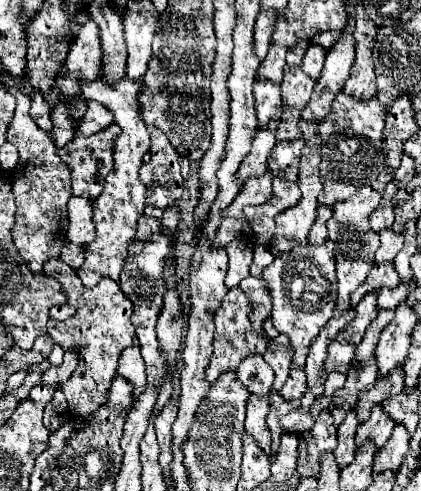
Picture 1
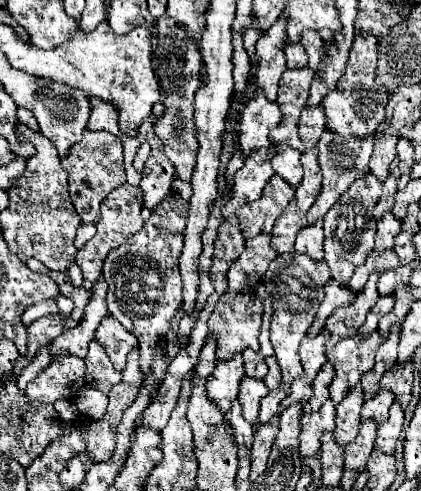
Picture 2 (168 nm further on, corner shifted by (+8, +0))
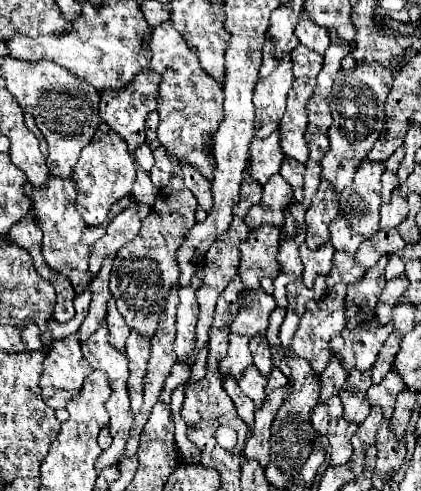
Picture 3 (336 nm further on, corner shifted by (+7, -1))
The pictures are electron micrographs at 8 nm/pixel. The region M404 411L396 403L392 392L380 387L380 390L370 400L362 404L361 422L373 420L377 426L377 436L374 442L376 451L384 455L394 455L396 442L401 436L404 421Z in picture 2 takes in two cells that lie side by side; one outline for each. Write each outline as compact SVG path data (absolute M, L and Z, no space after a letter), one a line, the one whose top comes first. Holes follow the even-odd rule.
M380 387L380 390L370 400L365 400L362 404L360 420L361 422L373 420L377 427L384 424L389 417L389 409L395 402L392 392Z
M396 401L392 403L388 420L380 427L377 427L377 436L374 442L376 451L384 452L384 455L394 455L396 442L402 433L404 416L400 404L396 403Z

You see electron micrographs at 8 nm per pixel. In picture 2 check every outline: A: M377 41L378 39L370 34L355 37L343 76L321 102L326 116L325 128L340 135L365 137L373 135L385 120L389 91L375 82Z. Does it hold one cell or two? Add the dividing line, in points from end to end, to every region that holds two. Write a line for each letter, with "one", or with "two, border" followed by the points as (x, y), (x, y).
A: one

